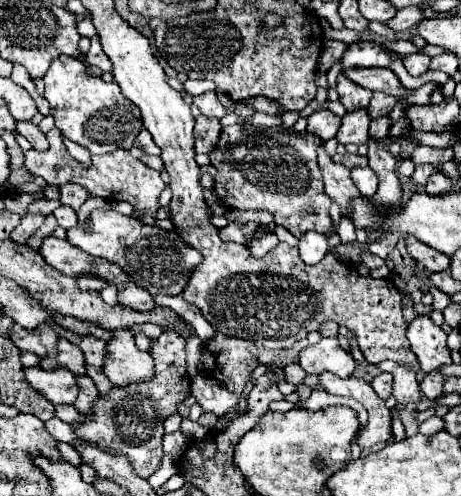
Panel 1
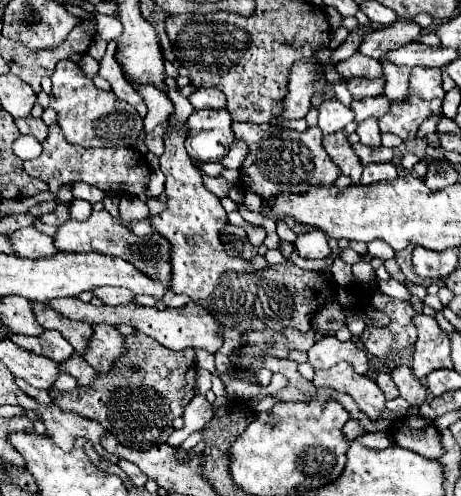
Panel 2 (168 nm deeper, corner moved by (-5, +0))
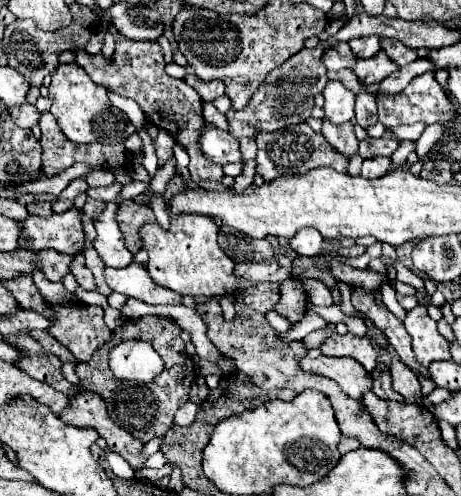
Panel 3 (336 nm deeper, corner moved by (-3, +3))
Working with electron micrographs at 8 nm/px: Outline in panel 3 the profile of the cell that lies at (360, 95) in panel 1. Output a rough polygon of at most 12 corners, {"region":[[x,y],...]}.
{"region":[[380,50],[358,60],[354,72],[372,86],[396,72],[396,64]]}

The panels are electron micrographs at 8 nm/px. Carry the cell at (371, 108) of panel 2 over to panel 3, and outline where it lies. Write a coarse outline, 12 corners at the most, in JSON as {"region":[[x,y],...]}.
{"region":[[418,58],[380,82],[380,92],[396,94],[412,78],[436,72],[430,60]]}

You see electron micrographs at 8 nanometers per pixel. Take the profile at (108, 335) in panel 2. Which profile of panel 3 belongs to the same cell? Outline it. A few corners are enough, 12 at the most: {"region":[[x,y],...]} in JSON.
{"region":[[52,306],[48,334],[78,362],[108,340],[100,306]]}

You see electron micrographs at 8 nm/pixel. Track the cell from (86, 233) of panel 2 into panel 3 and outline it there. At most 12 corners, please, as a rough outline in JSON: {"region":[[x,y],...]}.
{"region":[[76,208],[20,220],[20,248],[82,252]]}

